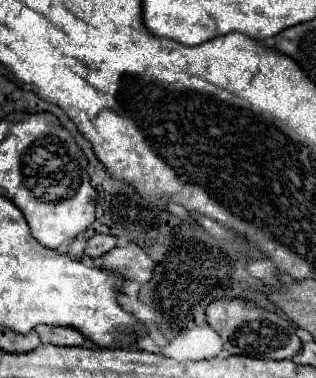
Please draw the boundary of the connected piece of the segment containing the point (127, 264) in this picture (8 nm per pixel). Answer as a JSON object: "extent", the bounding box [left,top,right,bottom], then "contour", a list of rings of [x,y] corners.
{"extent":[102,243,152,283],"contour":[[[134,243],[126,247],[114,247],[102,255],[102,267],[118,273],[124,279],[134,279],[138,283],[146,283],[152,279],[152,259]]]}

